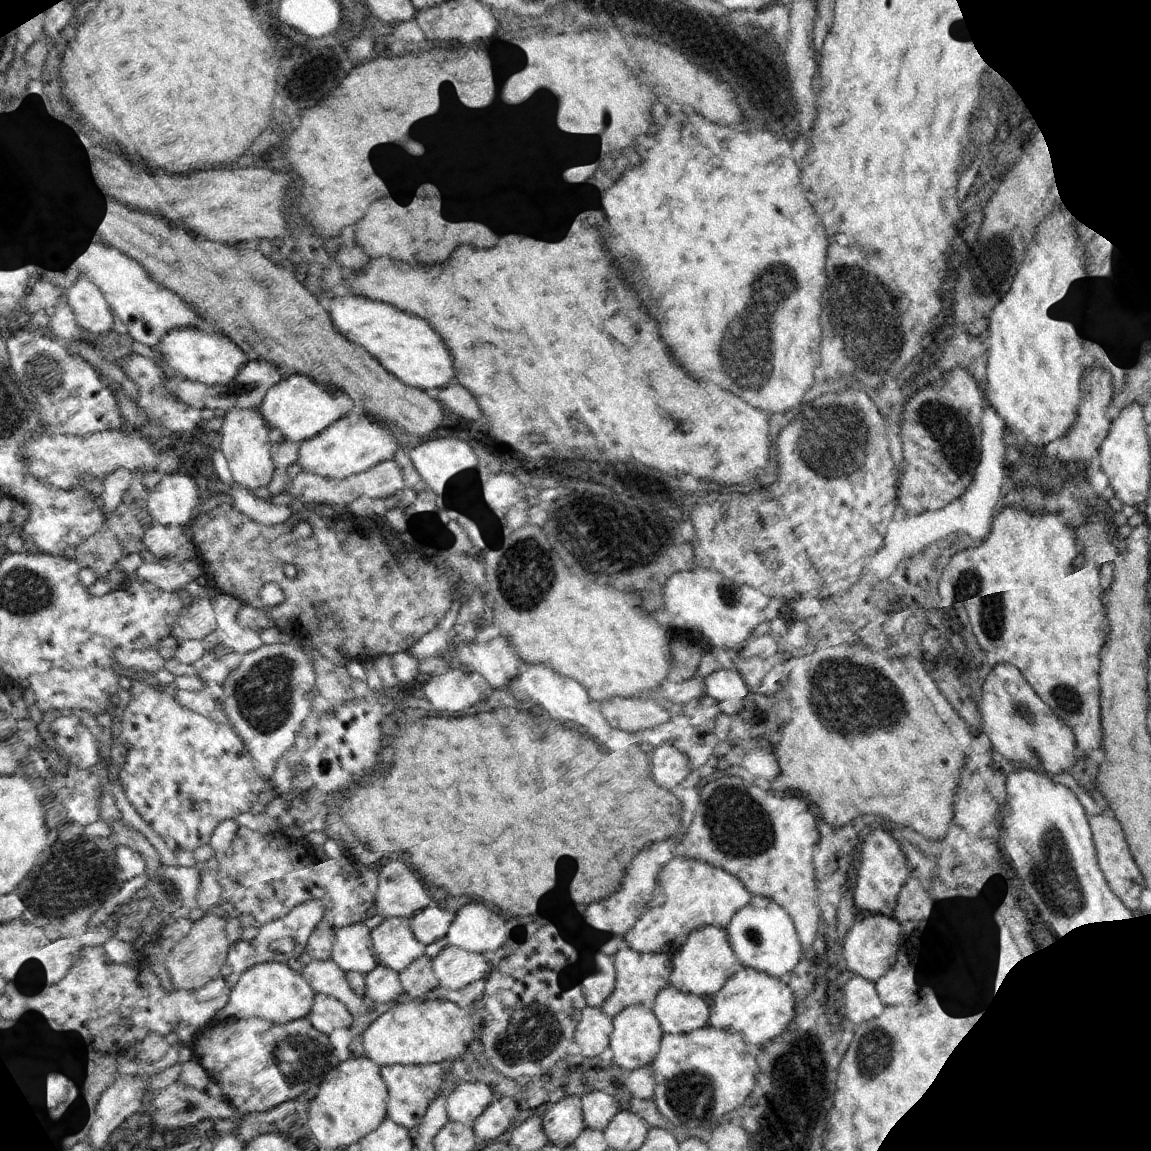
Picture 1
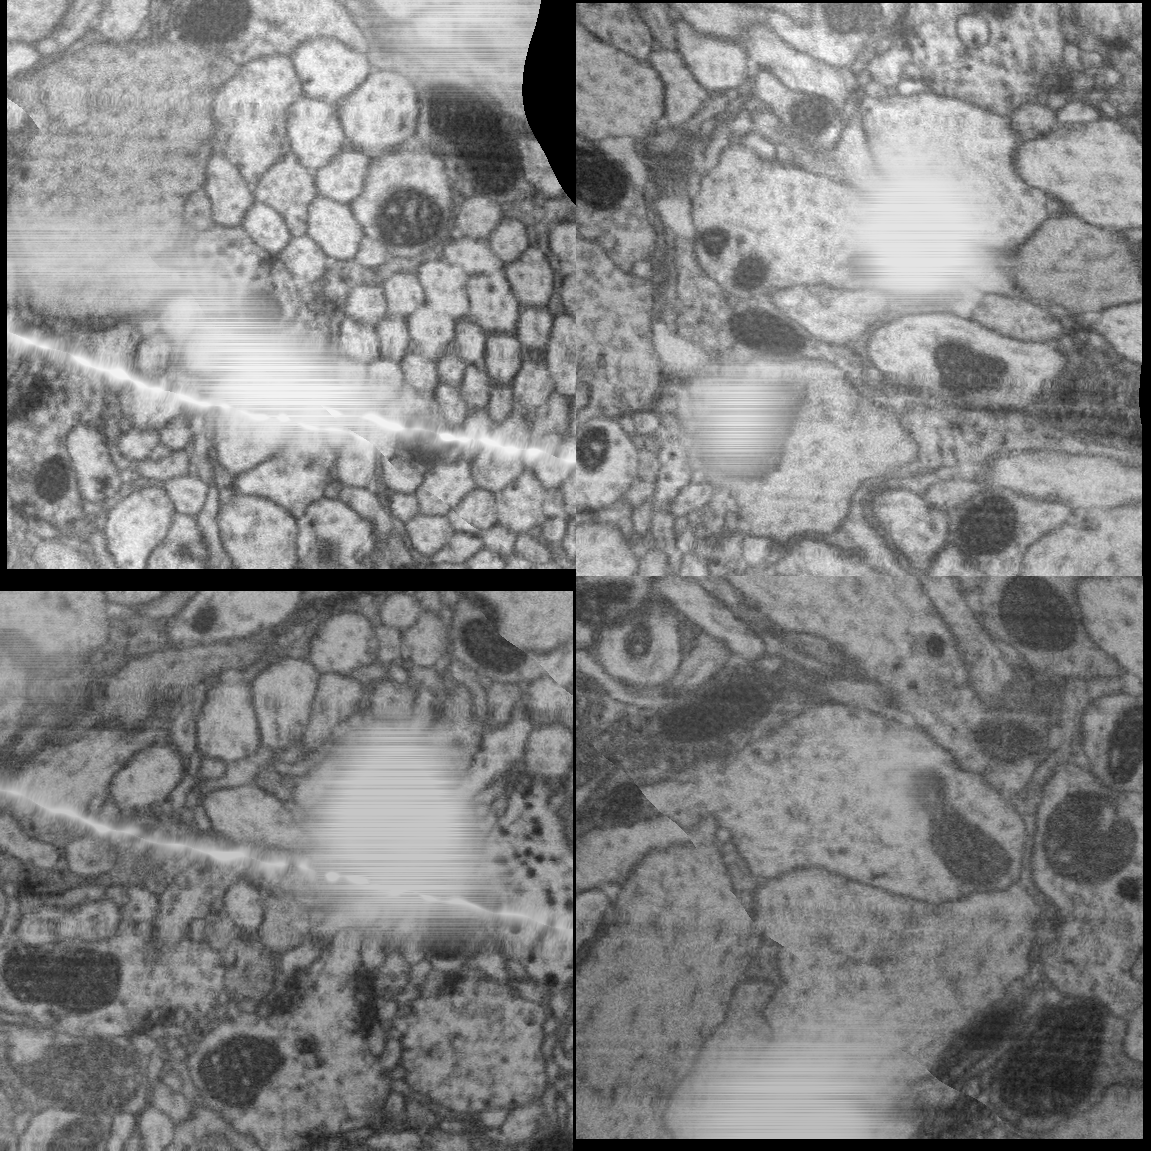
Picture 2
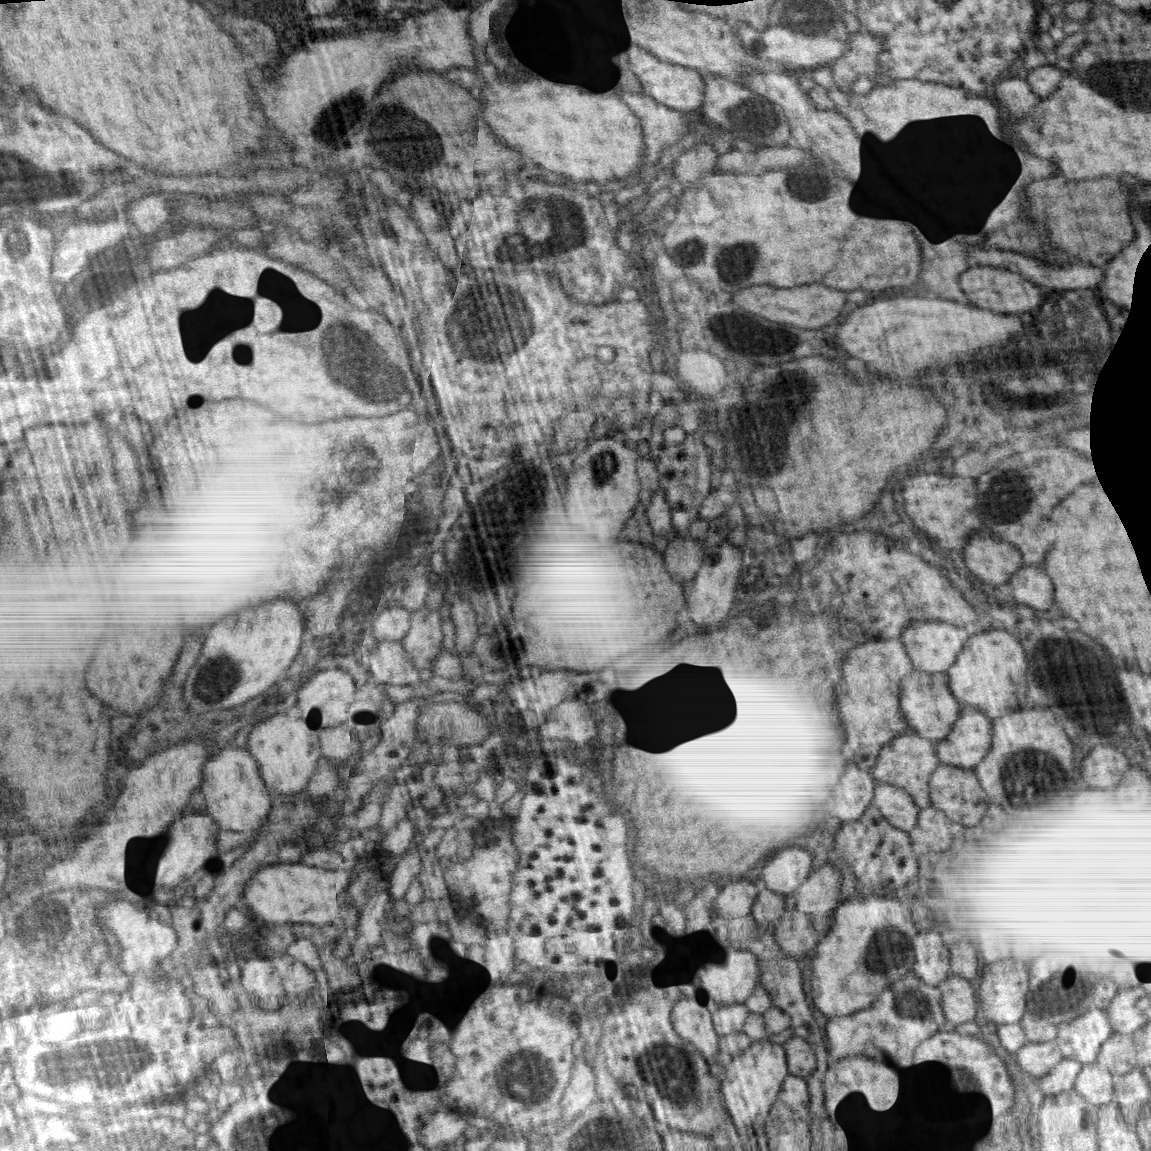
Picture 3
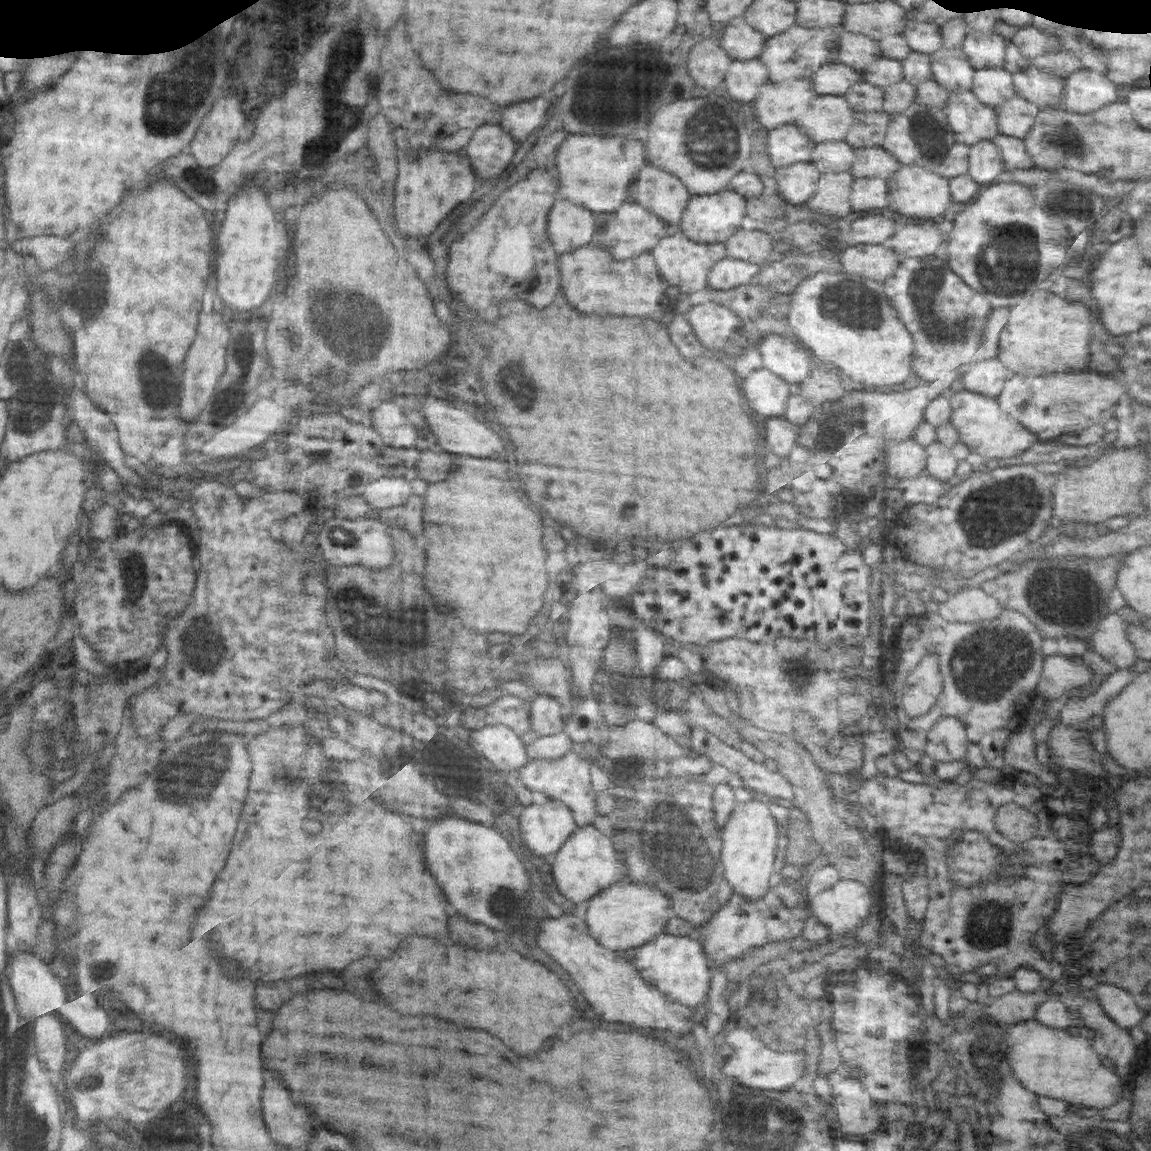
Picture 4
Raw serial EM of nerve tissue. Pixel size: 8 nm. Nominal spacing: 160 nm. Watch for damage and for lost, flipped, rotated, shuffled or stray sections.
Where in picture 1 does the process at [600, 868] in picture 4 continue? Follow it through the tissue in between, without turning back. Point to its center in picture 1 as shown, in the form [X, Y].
[346, 448]

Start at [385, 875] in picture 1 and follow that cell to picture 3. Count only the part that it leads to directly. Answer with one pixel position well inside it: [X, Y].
[737, 899]

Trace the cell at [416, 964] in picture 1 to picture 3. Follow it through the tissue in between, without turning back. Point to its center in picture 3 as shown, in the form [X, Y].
[795, 933]

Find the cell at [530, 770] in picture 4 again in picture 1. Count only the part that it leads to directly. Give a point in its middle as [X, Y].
[385, 479]

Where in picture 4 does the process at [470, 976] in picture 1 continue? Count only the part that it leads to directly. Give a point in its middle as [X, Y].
[785, 358]

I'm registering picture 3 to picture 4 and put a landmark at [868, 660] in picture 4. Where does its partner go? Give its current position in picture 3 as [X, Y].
[517, 967]

